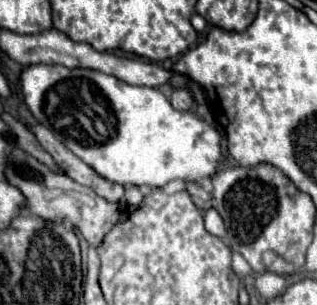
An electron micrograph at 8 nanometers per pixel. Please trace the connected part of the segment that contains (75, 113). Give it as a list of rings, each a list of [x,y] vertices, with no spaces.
[[[36,63],[30,65],[26,69],[22,69],[20,73],[20,87],[22,87],[22,95],[24,95],[24,103],[30,109],[30,113],[34,115],[34,119],[44,125],[46,129],[52,131],[52,135],[64,143],[76,157],[80,157],[86,165],[90,165],[100,177],[112,181],[112,183],[120,183],[120,185],[138,185],[138,187],[152,187],[152,189],[160,189],[166,183],[180,179],[180,181],[202,181],[208,179],[212,175],[216,175],[220,163],[224,161],[222,155],[222,137],[224,137],[224,129],[218,127],[216,123],[208,123],[204,119],[200,119],[196,113],[192,111],[176,111],[170,101],[154,87],[138,87],[138,85],[128,85],[112,75],[100,73],[100,71],[92,71],[92,69],[68,69],[62,65],[44,65],[44,63]]]

